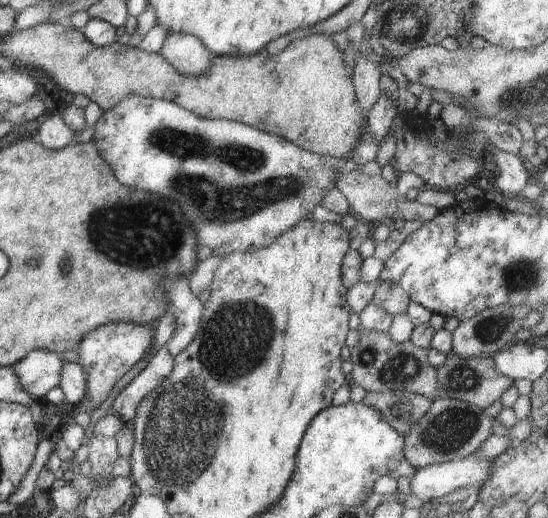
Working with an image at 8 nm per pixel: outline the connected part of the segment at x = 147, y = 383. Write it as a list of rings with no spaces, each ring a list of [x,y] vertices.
[[[165,345],[150,359],[143,371],[114,399],[110,412],[124,422],[131,423],[137,415],[140,403],[156,390],[174,370],[174,358]]]

